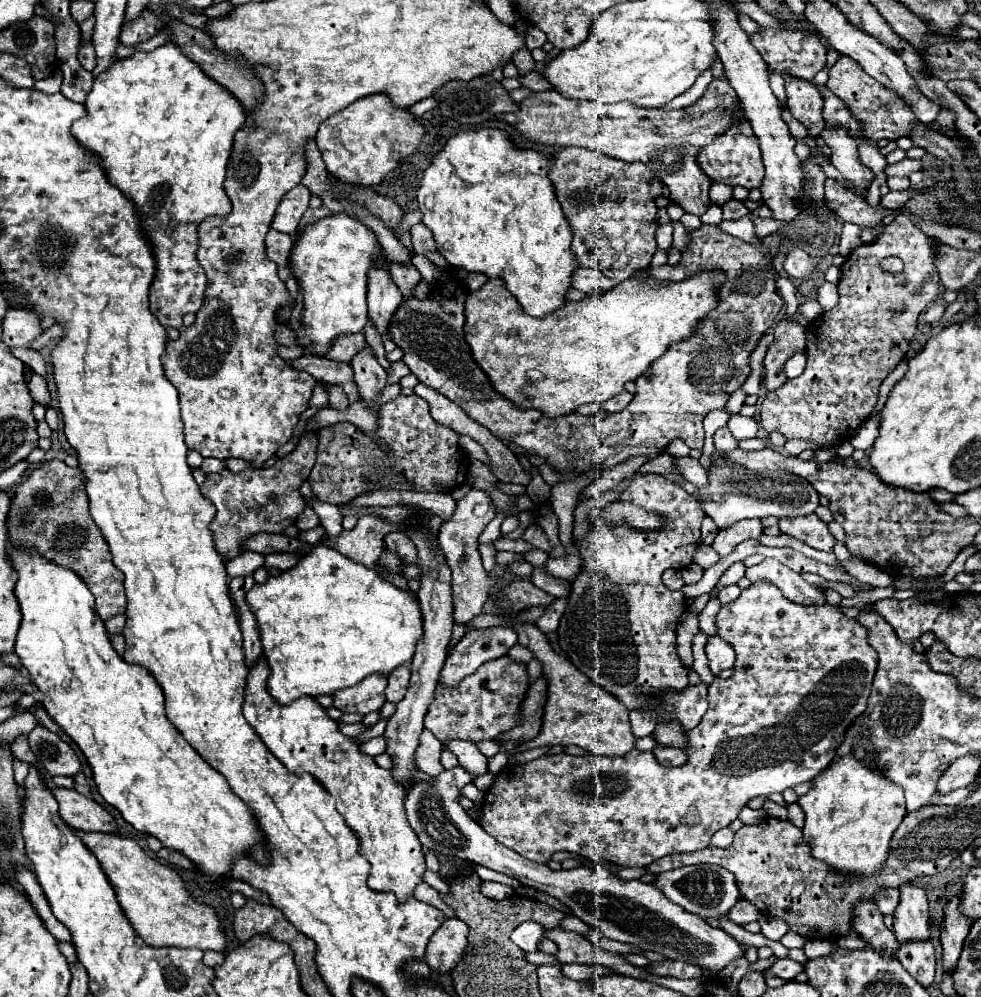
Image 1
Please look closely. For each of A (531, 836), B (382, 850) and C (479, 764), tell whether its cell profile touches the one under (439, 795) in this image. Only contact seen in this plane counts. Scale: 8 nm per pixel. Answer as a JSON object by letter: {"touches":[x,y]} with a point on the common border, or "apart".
{"A":{"touches":[507,846]},"B":{"touches":[409,822]},"C":{"touches":[466,771]}}

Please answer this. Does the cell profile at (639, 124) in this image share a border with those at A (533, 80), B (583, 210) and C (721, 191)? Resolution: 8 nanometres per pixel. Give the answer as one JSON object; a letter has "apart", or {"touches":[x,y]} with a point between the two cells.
{"A":{"touches":[543,90]},"B":{"touches":[618,159]},"C":{"touches":[708,192]}}

